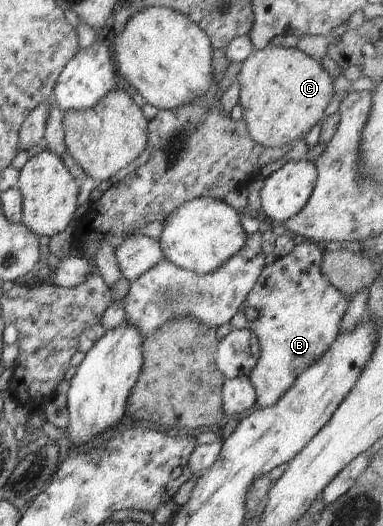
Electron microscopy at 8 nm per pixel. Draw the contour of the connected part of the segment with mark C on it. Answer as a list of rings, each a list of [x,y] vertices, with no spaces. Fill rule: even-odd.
[[[272,45],[262,51],[255,51],[242,63],[238,74],[240,83],[239,103],[242,105],[243,120],[246,122],[250,137],[265,148],[291,145],[319,123],[334,92],[333,78],[327,70],[309,55],[296,49],[276,48]]]

